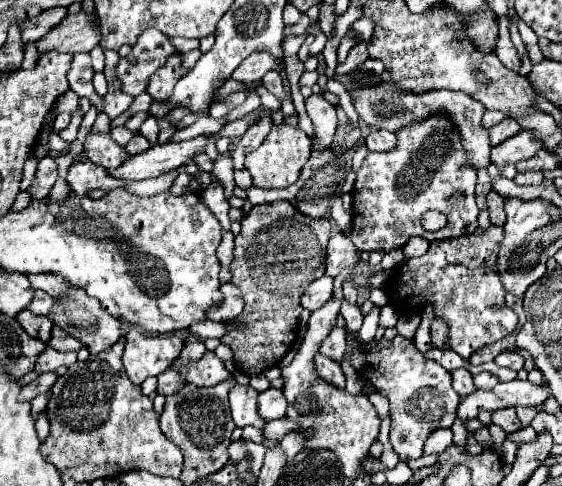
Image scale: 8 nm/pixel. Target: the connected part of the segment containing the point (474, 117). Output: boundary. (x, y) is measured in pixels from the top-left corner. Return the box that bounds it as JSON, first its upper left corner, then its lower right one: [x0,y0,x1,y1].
[352,79,490,167]

